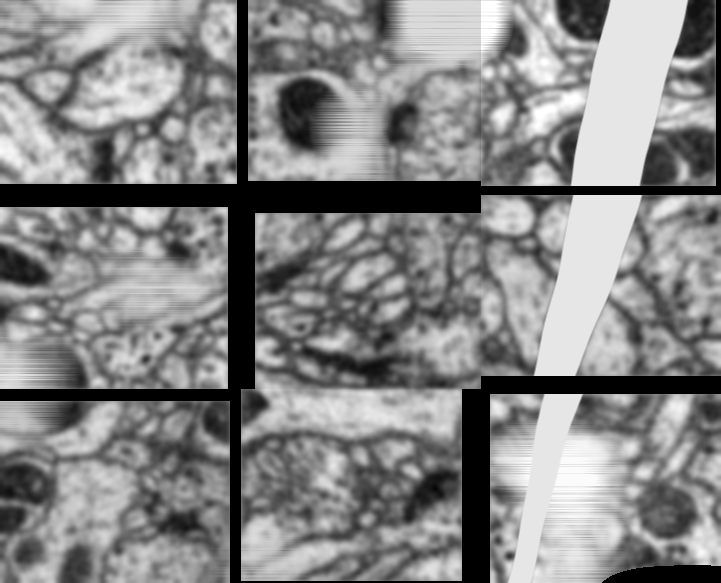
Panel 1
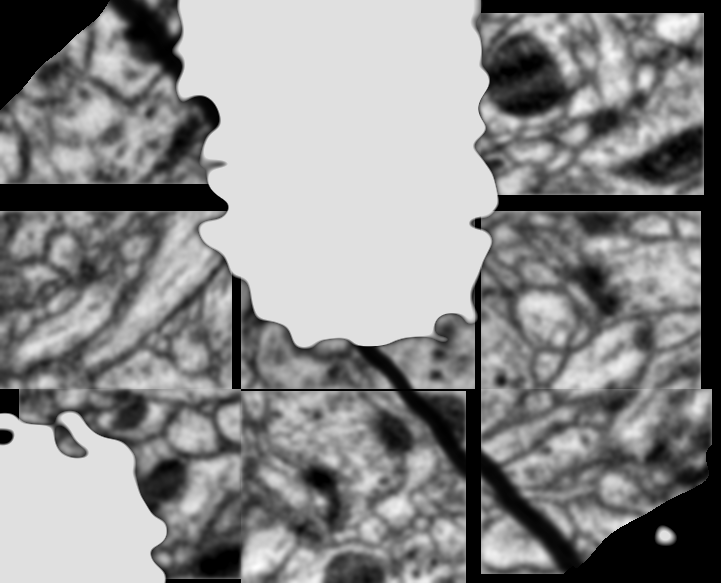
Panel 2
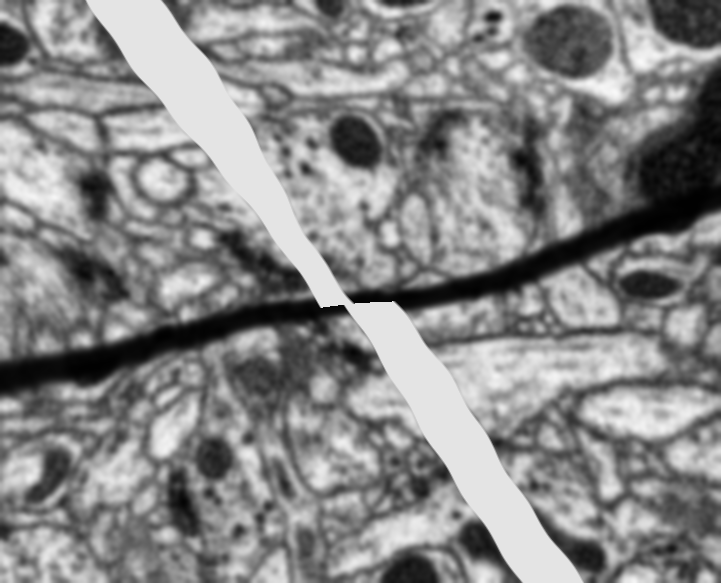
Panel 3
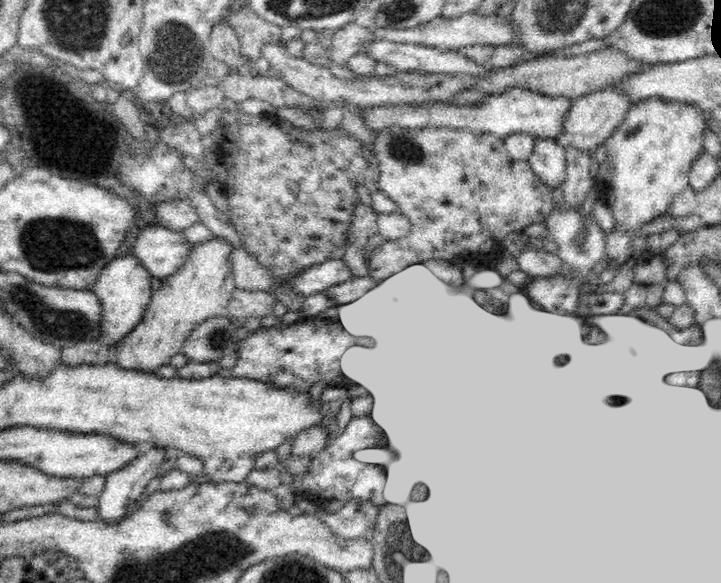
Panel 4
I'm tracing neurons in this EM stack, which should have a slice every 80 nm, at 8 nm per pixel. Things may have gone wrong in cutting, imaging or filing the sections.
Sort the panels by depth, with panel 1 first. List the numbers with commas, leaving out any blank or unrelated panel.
1, 2, 3, 4

